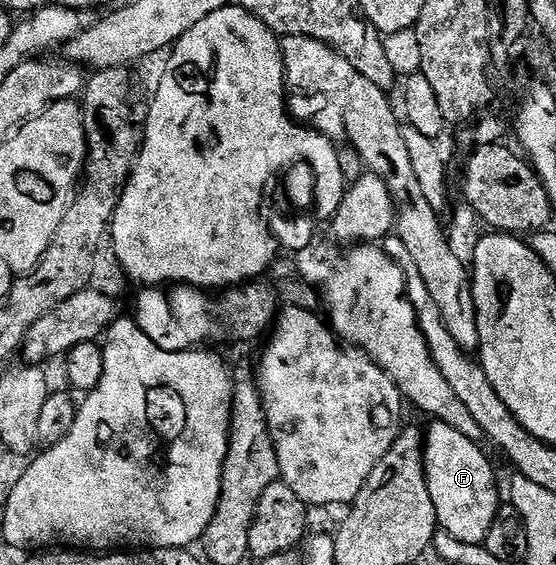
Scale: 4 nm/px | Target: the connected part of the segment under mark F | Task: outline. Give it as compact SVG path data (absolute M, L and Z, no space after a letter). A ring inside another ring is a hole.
M435 422L430 426L423 441L423 465L439 528L457 538L457 542L486 545L489 526L493 526L493 518L501 506L495 472L476 441L465 438L465 434L448 424Z

